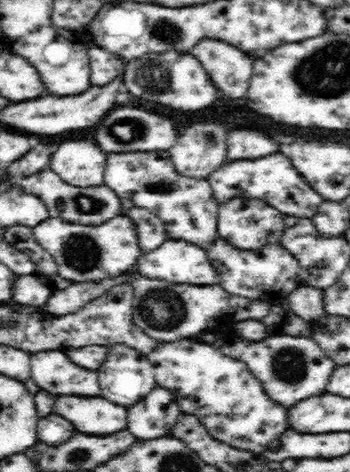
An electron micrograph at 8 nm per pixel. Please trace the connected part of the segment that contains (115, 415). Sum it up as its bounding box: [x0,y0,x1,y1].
[54,398,126,434]

